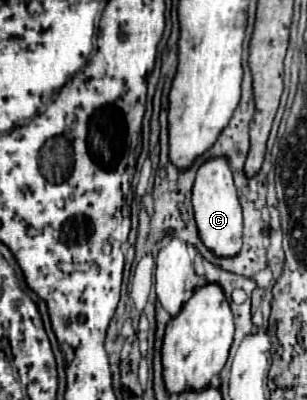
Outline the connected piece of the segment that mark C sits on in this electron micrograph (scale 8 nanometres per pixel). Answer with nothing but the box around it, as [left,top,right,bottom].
[192,157,242,257]

